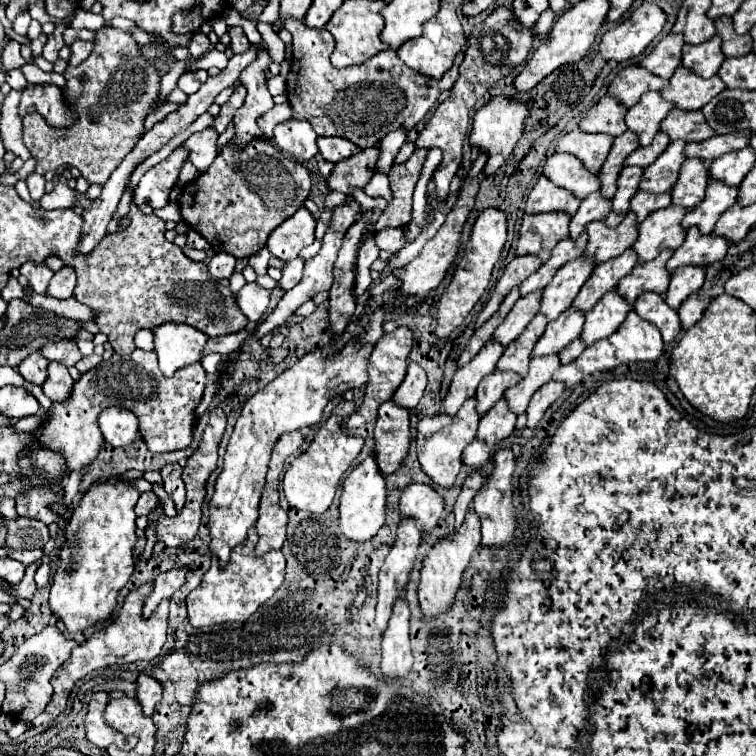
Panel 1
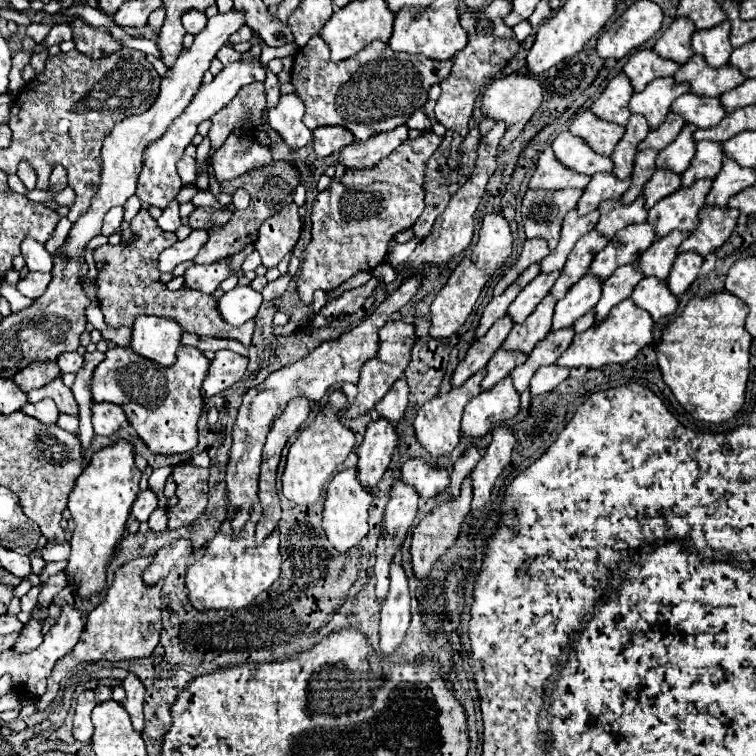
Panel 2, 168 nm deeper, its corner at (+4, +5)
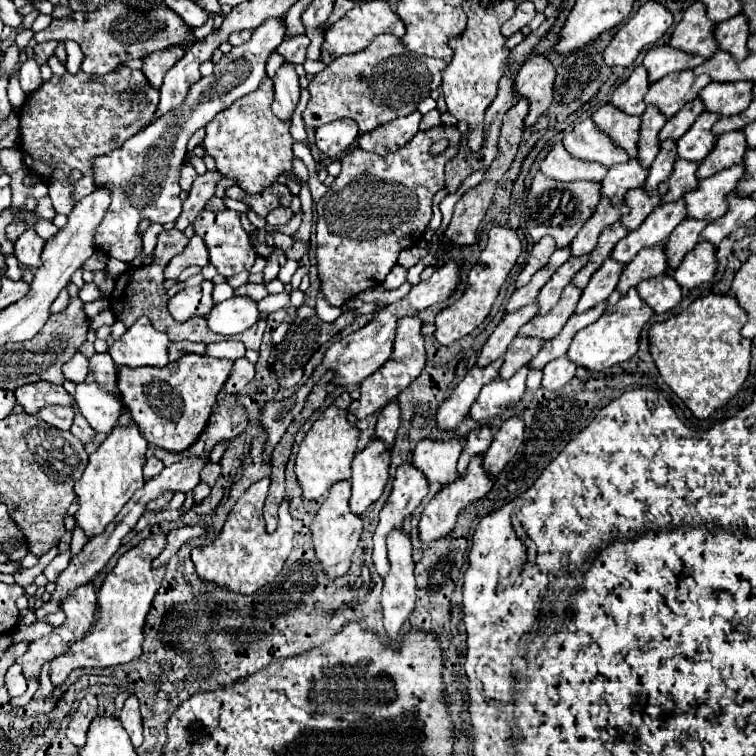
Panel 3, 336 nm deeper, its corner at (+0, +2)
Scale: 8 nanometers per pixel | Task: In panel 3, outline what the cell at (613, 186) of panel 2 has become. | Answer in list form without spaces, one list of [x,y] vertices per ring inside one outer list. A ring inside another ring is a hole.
[[[628,160],[626,164],[616,164],[608,170],[606,178],[602,180],[600,196],[608,196],[612,204],[620,204],[624,194],[632,188],[640,188],[648,176],[648,168],[642,168],[638,160]]]

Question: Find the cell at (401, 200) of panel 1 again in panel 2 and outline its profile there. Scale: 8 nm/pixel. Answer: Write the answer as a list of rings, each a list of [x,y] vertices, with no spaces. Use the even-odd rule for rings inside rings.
[[[424,131],[416,139],[404,141],[394,153],[390,153],[370,169],[346,169],[342,179],[334,179],[326,191],[316,195],[312,207],[312,241],[304,251],[304,263],[298,271],[296,281],[298,295],[304,303],[312,303],[312,295],[316,289],[332,291],[352,275],[360,271],[372,271],[376,265],[384,263],[388,255],[388,243],[394,239],[394,235],[404,229],[410,229],[424,211],[426,161],[438,149],[440,143],[442,137],[432,131]]]

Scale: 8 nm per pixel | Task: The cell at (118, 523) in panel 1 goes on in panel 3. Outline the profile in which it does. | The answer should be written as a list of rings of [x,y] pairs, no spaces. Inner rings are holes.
[[[134,422],[126,426],[116,426],[112,434],[98,446],[94,454],[90,454],[90,462],[82,474],[82,478],[74,484],[74,492],[78,496],[78,512],[74,514],[76,526],[88,536],[96,536],[104,532],[104,528],[116,518],[120,508],[134,496],[138,488],[144,486],[142,468],[146,462],[148,442],[140,436],[140,430]]]

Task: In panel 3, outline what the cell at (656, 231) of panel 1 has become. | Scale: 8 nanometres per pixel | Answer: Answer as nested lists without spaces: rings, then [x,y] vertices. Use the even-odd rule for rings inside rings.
[[[736,164],[728,170],[722,170],[710,178],[698,182],[698,188],[684,194],[686,216],[696,220],[718,220],[726,212],[726,196],[736,188],[736,182],[742,178],[744,168]]]

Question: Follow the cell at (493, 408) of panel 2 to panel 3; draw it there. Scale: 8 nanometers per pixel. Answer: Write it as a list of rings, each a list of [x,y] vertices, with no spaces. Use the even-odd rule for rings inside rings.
[[[524,366],[508,380],[496,378],[490,384],[486,384],[478,394],[476,402],[472,404],[470,416],[478,424],[484,424],[486,420],[506,412],[508,408],[516,408],[526,390],[526,374],[528,374],[528,368]]]

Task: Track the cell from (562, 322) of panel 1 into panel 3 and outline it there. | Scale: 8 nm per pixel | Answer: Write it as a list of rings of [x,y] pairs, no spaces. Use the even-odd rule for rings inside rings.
[[[608,258],[608,260],[598,268],[598,272],[590,278],[588,286],[582,290],[582,296],[580,296],[578,306],[576,306],[574,312],[578,314],[578,312],[590,310],[590,308],[594,308],[596,304],[604,302],[604,300],[612,294],[612,290],[616,288],[622,270],[624,270],[624,264]]]

